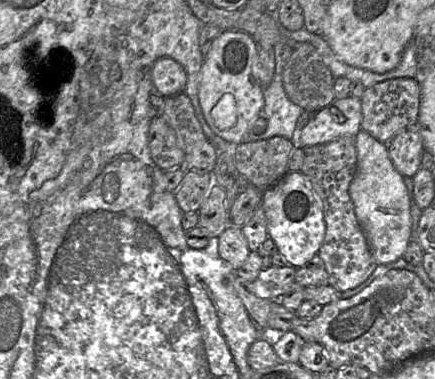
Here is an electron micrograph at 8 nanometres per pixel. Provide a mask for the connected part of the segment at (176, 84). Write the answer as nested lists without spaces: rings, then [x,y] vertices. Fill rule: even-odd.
[[[160,57],[152,68],[152,82],[154,90],[166,98],[185,91],[187,75],[177,61],[170,57]]]

